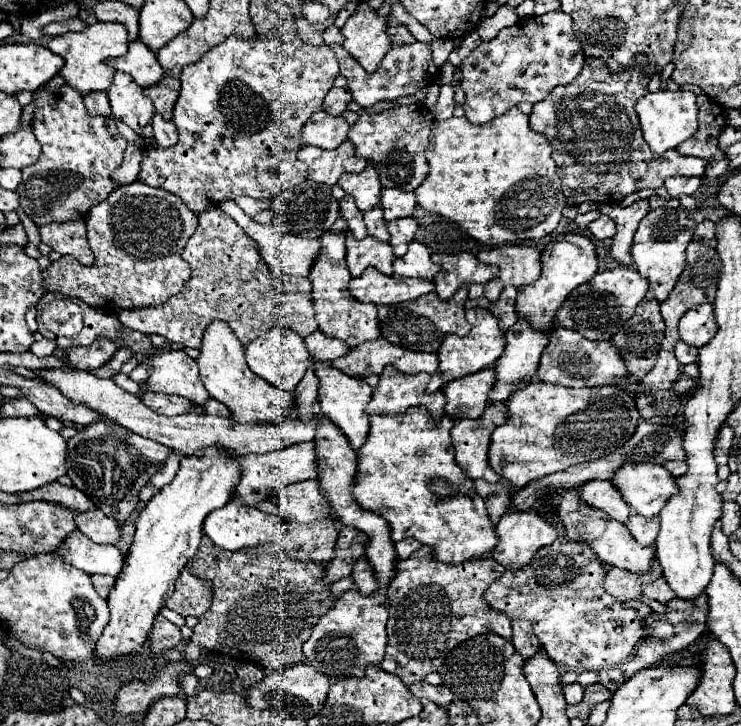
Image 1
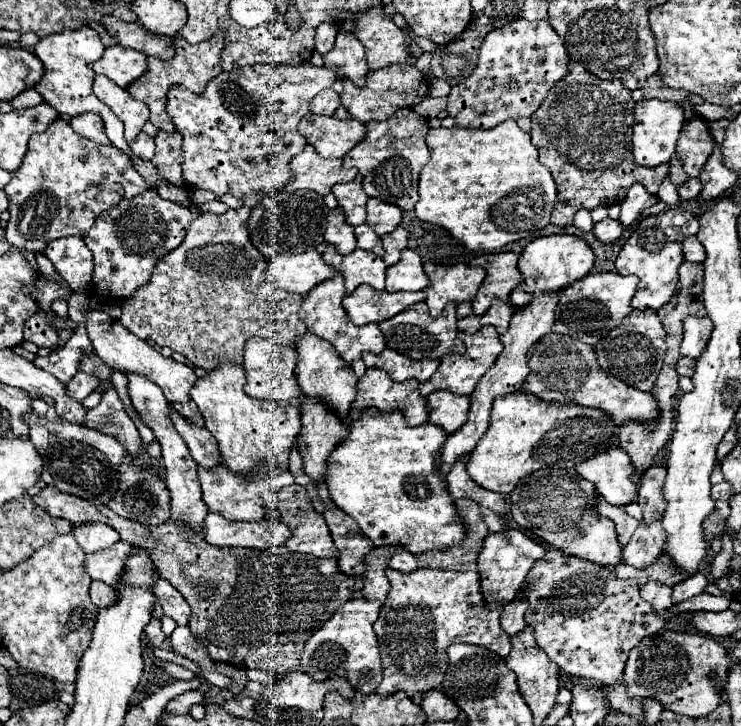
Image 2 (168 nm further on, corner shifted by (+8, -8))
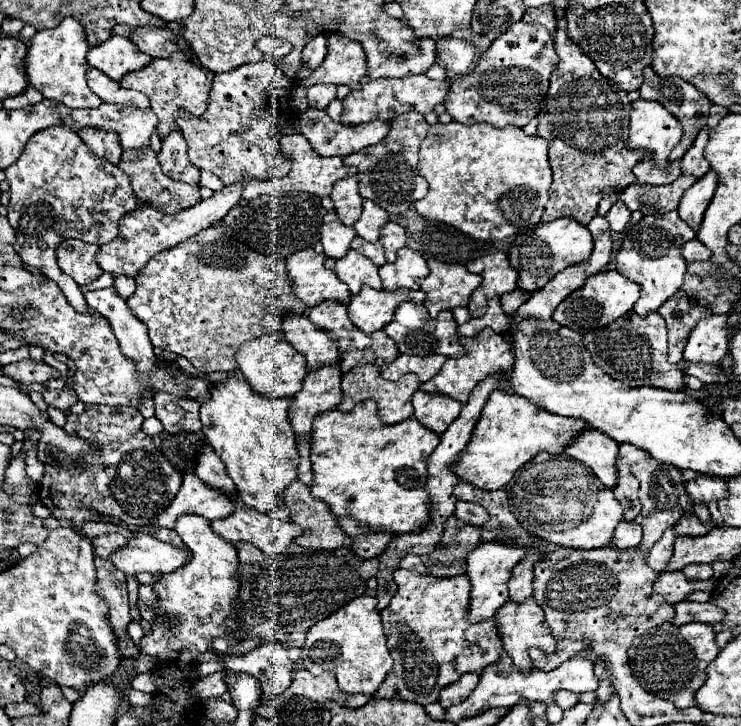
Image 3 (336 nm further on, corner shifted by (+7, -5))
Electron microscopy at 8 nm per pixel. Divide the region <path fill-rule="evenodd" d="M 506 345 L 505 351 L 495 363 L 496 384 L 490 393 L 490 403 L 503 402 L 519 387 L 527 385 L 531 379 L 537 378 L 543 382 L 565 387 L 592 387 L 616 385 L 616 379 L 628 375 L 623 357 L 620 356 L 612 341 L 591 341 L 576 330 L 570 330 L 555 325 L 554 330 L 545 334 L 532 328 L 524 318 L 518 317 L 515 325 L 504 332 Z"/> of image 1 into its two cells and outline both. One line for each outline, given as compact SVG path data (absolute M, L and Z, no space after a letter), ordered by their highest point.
M518 317L515 325L504 332L504 335L506 339L505 351L495 363L496 384L490 393L490 403L507 401L515 390L536 378L541 355L547 346L550 333L538 332L531 327L527 320Z
M559 325L550 332L536 372L538 380L565 387L616 385L616 379L626 375L623 357L612 341L591 341L576 330Z

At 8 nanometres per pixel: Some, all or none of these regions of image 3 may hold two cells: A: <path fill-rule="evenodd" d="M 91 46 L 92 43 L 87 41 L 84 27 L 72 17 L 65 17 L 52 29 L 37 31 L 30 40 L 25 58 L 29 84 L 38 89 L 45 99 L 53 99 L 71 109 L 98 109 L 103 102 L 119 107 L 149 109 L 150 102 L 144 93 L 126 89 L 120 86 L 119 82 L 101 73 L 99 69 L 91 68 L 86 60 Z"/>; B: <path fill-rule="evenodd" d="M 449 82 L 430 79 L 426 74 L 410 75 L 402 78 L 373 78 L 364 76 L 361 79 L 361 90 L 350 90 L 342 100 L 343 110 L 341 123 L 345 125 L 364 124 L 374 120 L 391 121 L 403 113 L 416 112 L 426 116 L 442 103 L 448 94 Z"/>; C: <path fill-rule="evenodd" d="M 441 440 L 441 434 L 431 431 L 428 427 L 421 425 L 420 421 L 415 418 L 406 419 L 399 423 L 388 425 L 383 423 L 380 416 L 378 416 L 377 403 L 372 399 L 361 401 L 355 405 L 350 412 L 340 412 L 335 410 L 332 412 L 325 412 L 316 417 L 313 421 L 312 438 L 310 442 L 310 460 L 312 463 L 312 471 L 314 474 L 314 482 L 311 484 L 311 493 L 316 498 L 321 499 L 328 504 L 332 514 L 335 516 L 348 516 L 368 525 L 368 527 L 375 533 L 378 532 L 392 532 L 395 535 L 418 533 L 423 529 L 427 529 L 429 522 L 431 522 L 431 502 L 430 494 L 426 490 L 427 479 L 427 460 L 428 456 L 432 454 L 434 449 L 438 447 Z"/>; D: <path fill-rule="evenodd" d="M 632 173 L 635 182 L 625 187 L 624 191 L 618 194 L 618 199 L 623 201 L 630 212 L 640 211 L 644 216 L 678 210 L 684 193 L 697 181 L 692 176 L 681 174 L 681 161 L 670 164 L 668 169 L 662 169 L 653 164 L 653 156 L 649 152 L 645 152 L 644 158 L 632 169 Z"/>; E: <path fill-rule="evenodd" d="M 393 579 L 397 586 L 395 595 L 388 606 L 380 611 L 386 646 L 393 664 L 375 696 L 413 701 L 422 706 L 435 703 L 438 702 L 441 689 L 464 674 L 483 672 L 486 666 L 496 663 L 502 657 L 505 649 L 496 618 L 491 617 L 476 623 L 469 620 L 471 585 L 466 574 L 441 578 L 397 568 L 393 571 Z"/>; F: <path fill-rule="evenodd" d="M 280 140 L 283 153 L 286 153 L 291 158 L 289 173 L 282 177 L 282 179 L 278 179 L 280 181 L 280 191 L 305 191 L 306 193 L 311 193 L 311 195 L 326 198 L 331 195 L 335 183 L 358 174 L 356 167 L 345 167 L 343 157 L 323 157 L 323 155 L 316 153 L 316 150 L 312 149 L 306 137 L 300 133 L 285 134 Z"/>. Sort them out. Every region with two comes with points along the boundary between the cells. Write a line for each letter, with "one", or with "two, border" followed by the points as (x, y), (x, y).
A: two, border (90, 68), (85, 72), (87, 85), (103, 101)
B: one
C: one
D: two, border (680, 173), (668, 183), (650, 185), (635, 182)
E: one
F: one

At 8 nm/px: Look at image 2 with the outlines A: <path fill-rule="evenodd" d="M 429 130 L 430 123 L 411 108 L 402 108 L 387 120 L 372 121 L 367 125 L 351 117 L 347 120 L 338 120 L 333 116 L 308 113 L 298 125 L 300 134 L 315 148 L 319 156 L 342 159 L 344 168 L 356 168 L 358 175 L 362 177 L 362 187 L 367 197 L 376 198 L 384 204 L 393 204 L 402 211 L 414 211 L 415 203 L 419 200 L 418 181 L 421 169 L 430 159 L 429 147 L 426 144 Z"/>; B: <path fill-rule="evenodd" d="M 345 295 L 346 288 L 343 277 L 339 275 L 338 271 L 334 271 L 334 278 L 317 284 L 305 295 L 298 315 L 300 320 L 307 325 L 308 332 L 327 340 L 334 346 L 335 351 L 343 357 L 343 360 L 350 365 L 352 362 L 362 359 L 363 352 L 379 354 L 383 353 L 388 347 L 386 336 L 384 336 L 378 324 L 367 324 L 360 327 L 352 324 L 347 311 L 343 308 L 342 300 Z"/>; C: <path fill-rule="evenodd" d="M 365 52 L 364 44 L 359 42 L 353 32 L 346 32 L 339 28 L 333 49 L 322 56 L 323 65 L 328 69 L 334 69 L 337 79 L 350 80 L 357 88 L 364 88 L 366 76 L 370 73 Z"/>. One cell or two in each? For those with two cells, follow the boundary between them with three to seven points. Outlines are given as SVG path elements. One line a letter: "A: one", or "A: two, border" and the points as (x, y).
A: two, border (366, 125), (365, 135), (341, 158)
B: one
C: one

